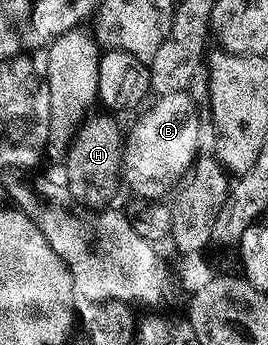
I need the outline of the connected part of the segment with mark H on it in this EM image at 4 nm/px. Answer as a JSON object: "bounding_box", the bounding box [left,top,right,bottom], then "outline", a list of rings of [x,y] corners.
{"bounding_box":[65,115,125,207],"outline":[[[103,115],[107,117],[92,116],[80,128],[78,135],[72,141],[72,145],[68,147],[65,167],[67,167],[67,189],[71,192],[70,200],[84,201],[87,205],[101,205],[97,207],[107,207],[112,204],[111,201],[115,197],[115,192],[118,191],[119,185],[121,189],[121,174],[123,167],[123,143],[125,140],[124,134],[119,133],[119,125],[114,116]]]}

